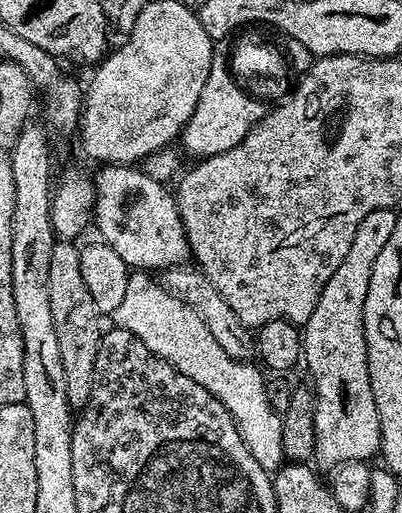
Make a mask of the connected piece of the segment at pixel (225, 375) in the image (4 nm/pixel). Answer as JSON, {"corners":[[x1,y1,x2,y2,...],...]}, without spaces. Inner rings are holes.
{"corners":[[142,270,131,271,128,291,112,314,113,323,136,334,136,338,140,338,140,342,144,342,148,350,152,350,168,361,177,372,192,378,192,382,200,382,204,390,220,398,234,420,234,425,240,430,240,438,244,438,244,446,250,451,252,458,260,462,264,471,271,474,277,472,284,463,280,442,282,417,279,412,272,410,272,406,268,406,263,369,246,368,250,366,224,354,220,342,216,342,208,326,200,322,196,309,150,276,153,275]]}

